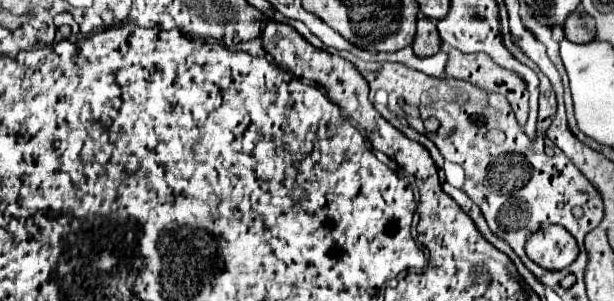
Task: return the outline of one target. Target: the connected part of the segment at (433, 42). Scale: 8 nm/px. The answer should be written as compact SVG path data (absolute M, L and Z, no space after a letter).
M420 18L418 20L418 30L416 38L412 44L412 50L416 56L432 56L440 50L440 38L438 38L438 28L430 18Z

